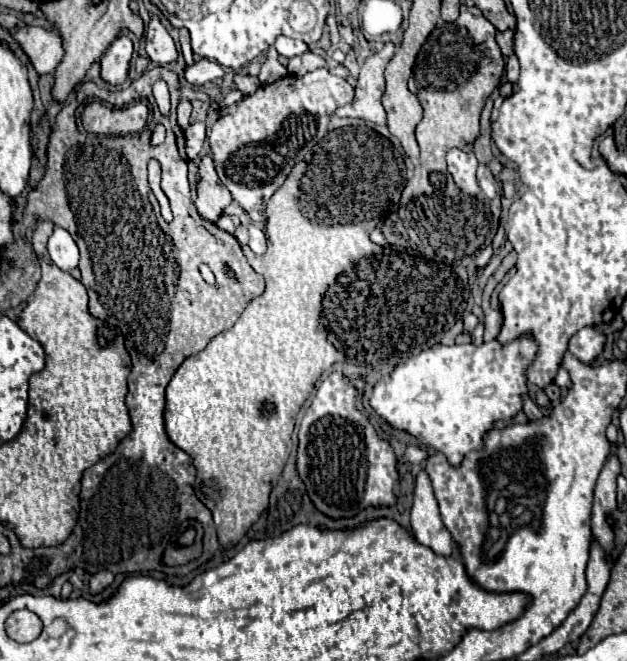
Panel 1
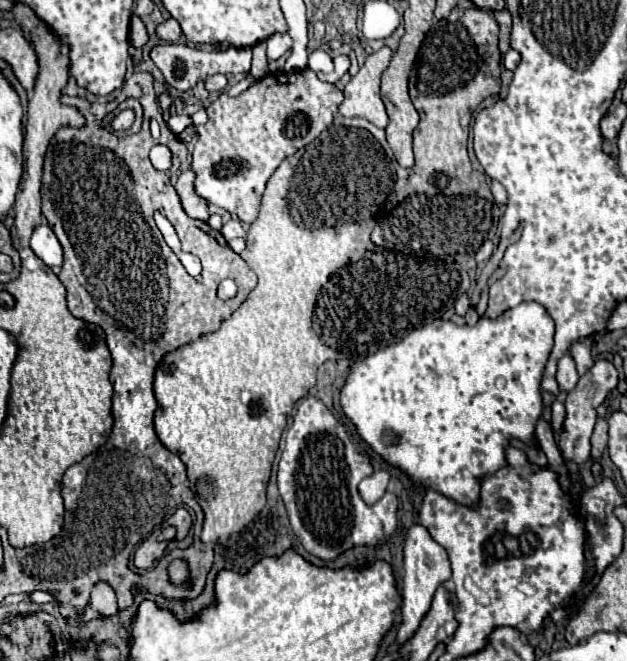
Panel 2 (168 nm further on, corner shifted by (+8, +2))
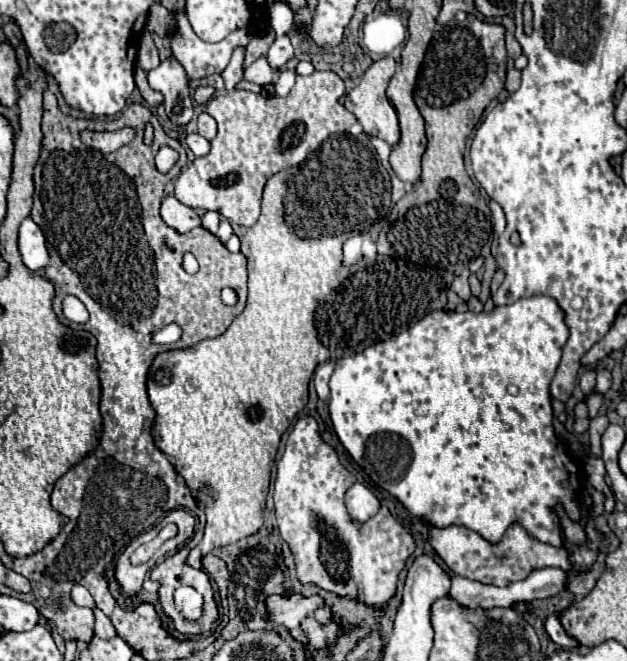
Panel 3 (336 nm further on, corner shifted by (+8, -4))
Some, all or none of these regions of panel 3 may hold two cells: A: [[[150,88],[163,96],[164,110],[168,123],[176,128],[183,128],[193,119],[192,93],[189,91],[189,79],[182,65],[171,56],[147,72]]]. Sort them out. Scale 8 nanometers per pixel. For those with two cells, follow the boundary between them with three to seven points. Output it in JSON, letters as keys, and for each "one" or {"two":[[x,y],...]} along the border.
{"A":"one"}

